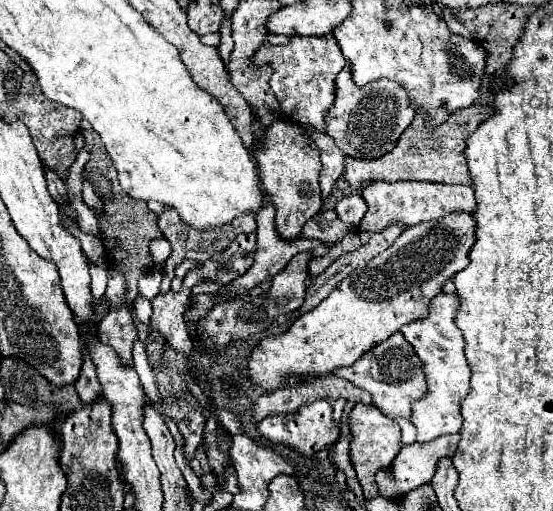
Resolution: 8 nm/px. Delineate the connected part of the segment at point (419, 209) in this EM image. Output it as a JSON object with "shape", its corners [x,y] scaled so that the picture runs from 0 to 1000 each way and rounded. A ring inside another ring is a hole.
{"shape":[[[675,356],[656,372],[656,387],[664,395],[664,419],[656,423],[649,446],[649,466],[664,477],[667,462],[689,454],[696,442],[711,434],[729,434],[736,442],[761,438],[772,431],[797,431],[819,415],[852,419],[863,403],[855,364],[848,360],[783,360],[783,356]]]}

